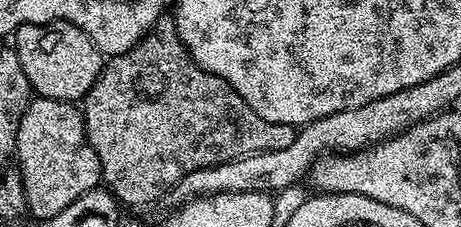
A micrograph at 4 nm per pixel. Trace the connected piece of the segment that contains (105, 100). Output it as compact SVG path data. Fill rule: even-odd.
M172 17L160 18L129 51L113 55L105 62L98 81L84 94L82 110L86 137L100 162L103 186L121 204L129 203L132 207L163 200L186 173L254 153L286 149L298 134L291 123L275 123L258 117L222 77L199 67L178 37Z

